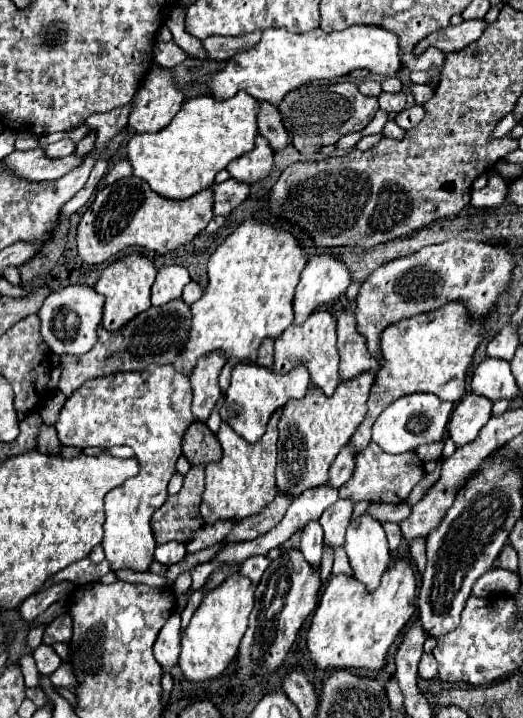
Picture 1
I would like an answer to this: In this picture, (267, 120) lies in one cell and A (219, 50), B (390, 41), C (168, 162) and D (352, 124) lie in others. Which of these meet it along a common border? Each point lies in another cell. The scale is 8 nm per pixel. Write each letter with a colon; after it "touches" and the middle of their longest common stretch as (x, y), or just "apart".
A: apart
B: touches (268, 103)
C: touches (256, 117)
D: touches (283, 124)

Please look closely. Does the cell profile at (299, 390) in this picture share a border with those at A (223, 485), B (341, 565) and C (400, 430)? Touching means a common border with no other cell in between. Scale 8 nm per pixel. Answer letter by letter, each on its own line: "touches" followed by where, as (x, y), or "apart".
A: touches (244, 438)
B: apart
C: apart

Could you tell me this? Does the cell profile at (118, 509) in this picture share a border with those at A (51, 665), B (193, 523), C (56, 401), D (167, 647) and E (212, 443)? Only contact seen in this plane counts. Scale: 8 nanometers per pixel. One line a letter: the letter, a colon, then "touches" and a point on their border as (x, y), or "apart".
A: apart
B: touches (150, 522)
C: touches (59, 412)
D: apart
E: touches (183, 437)

